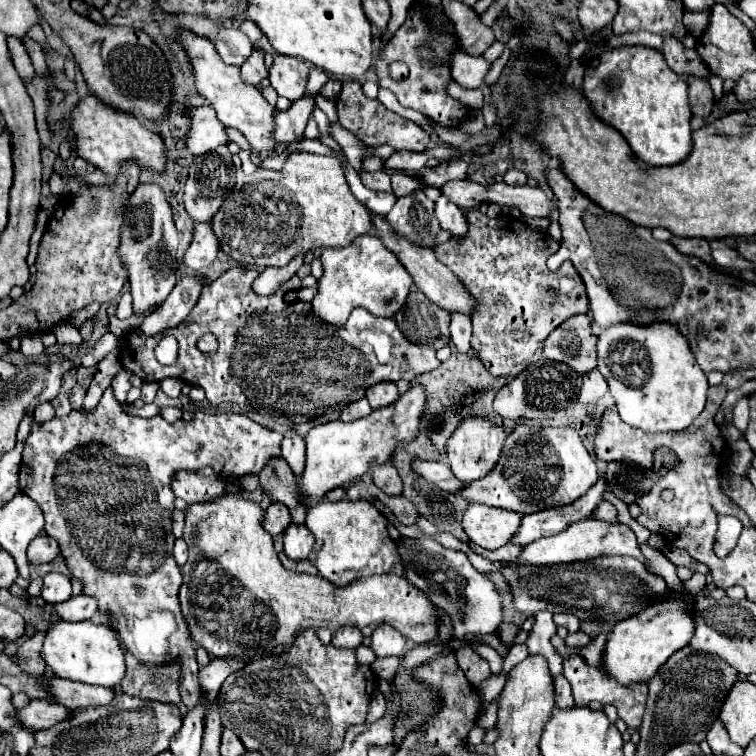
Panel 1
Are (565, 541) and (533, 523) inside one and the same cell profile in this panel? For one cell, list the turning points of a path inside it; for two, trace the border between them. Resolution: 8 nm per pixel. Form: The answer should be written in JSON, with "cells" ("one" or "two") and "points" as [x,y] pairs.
{"cells":"two","points":[[523,547],[540,538],[555,536],[569,528],[572,524],[591,517]]}

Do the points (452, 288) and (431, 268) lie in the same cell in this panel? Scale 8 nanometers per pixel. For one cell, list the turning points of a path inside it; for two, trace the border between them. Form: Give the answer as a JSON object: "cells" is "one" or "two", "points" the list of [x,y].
{"cells":"one","points":[[441,278]]}

